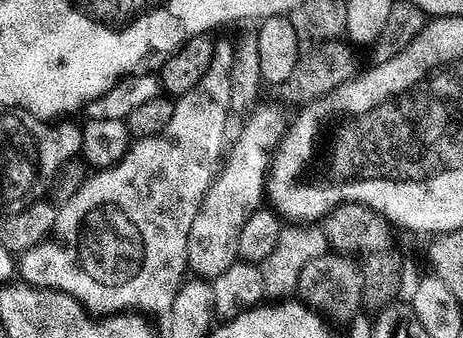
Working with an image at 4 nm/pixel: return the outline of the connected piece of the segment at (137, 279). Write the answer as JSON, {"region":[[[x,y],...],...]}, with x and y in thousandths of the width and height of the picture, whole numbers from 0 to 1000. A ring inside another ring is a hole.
{"region":[[[488,118],[469,121],[441,231],[432,231],[415,266],[376,296],[371,361],[363,361],[350,399],[292,411],[240,497],[192,518],[156,586],[123,607],[117,669],[104,704],[37,760],[35,793],[43,817],[48,805],[45,825],[54,837],[71,840],[76,852],[145,864],[203,929],[365,926],[384,852],[406,817],[406,680],[415,680],[415,645],[423,645],[445,565],[454,559],[490,423],[488,331],[499,328],[503,169],[505,130]]]}

